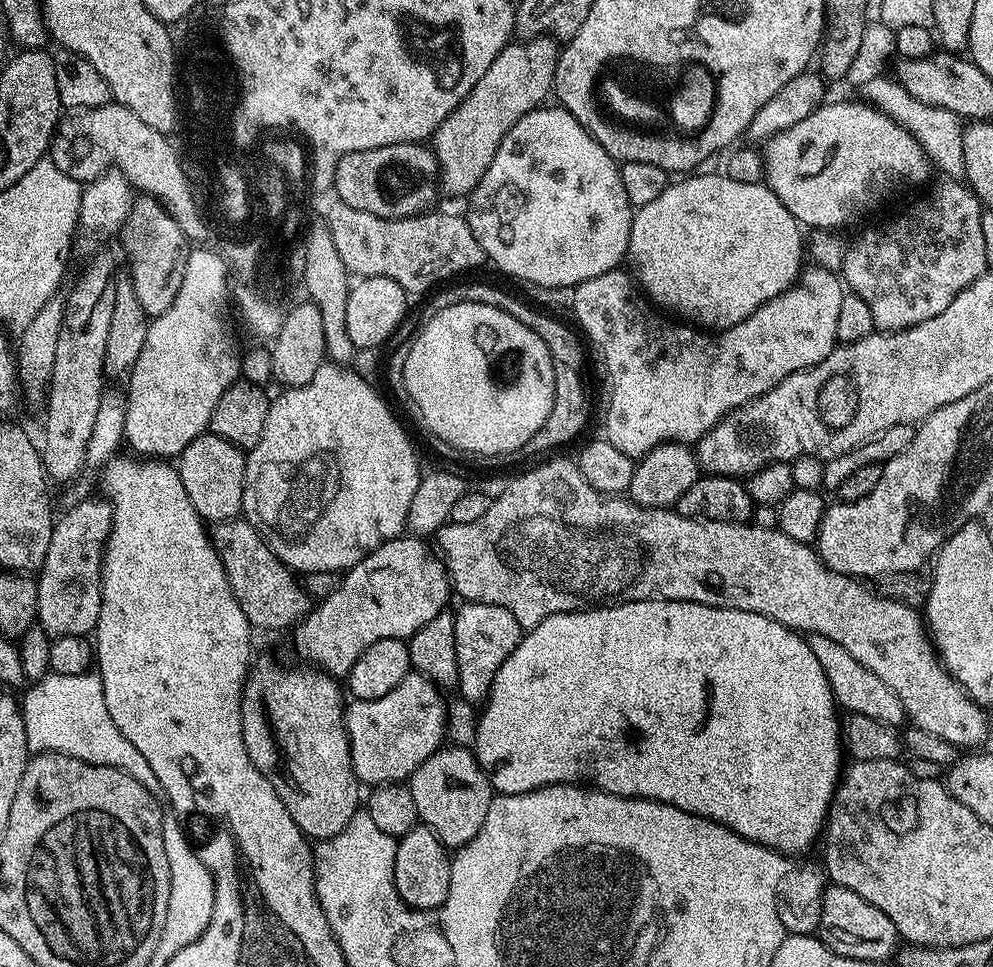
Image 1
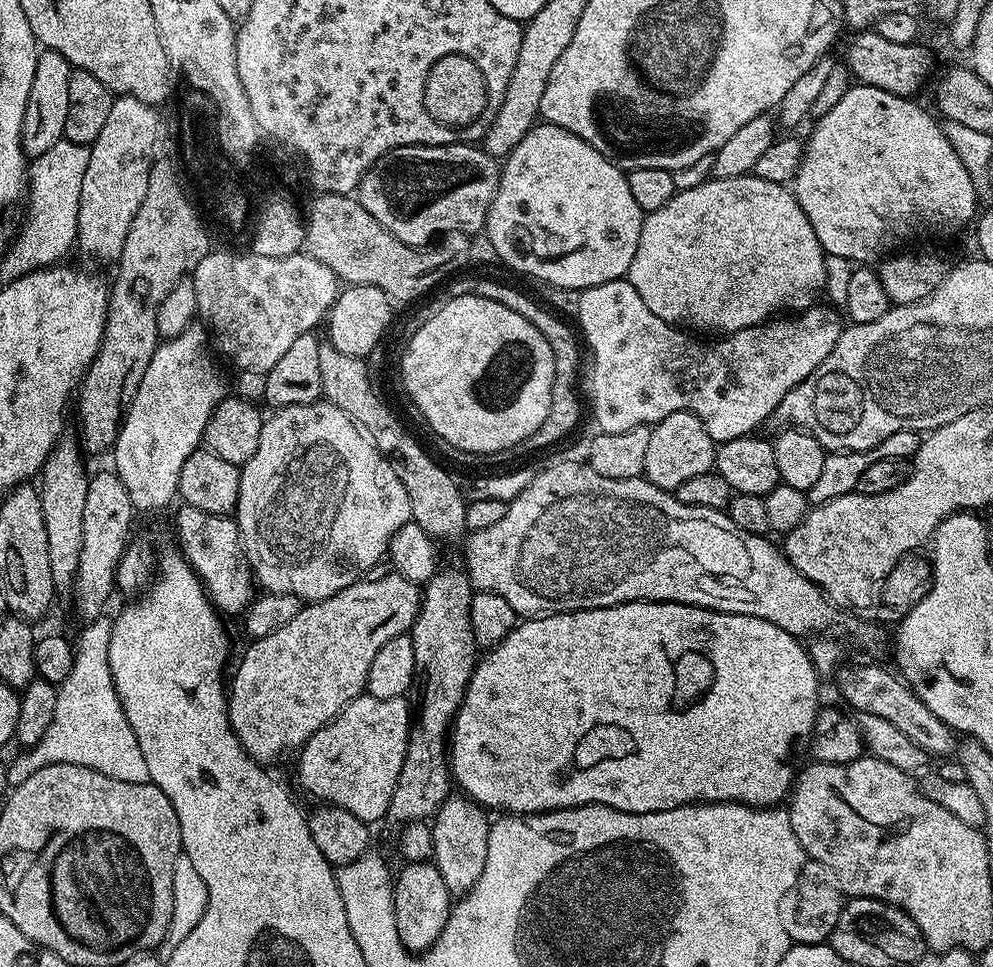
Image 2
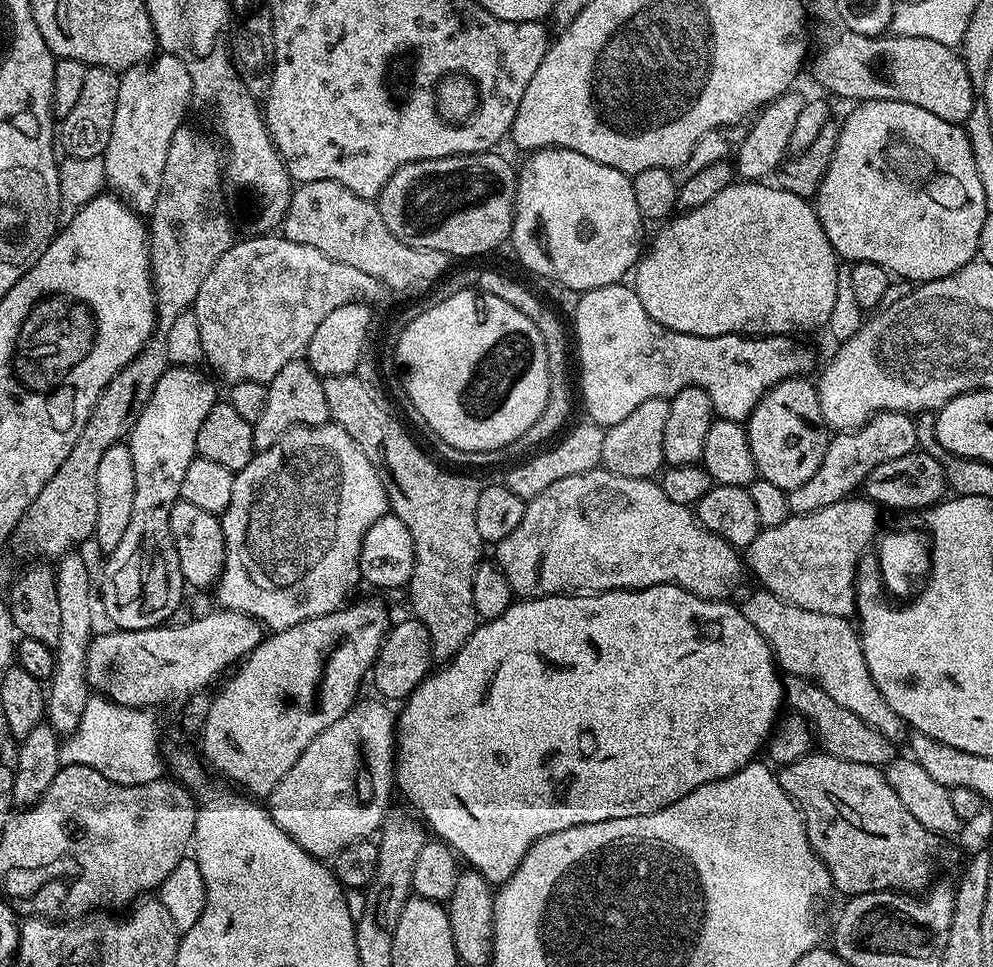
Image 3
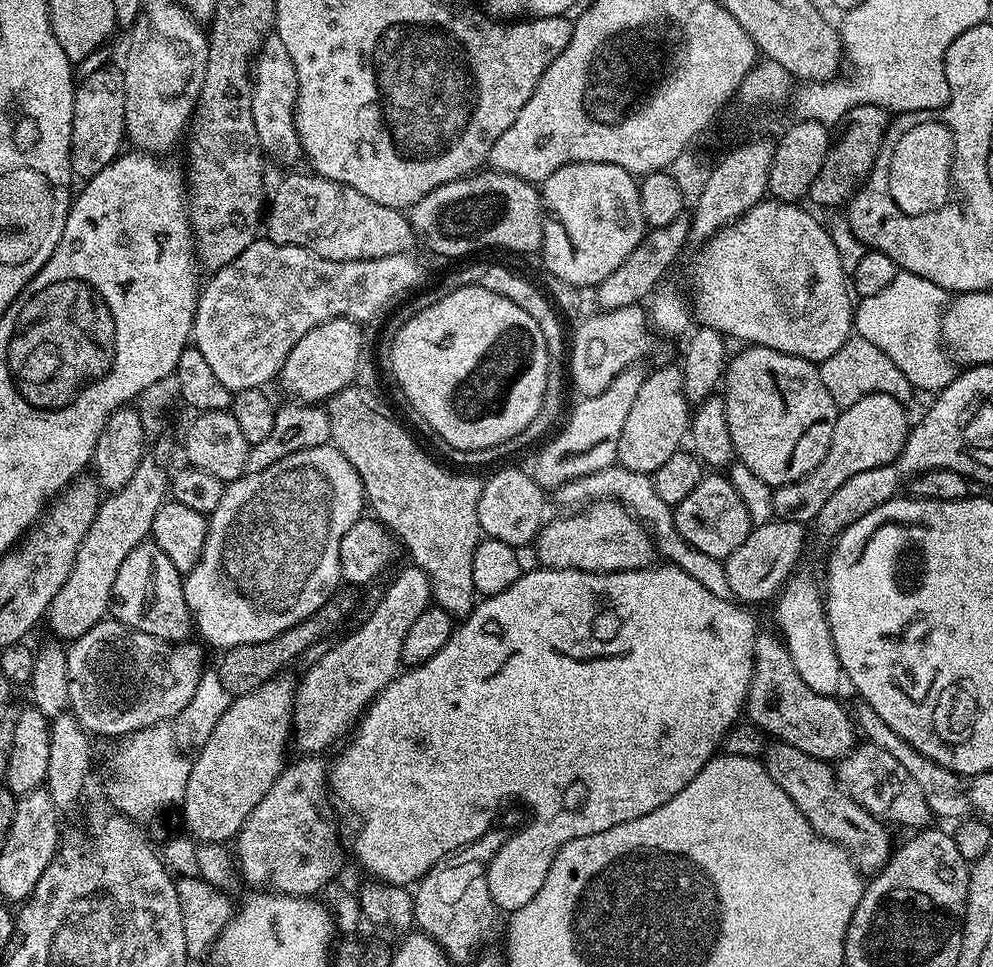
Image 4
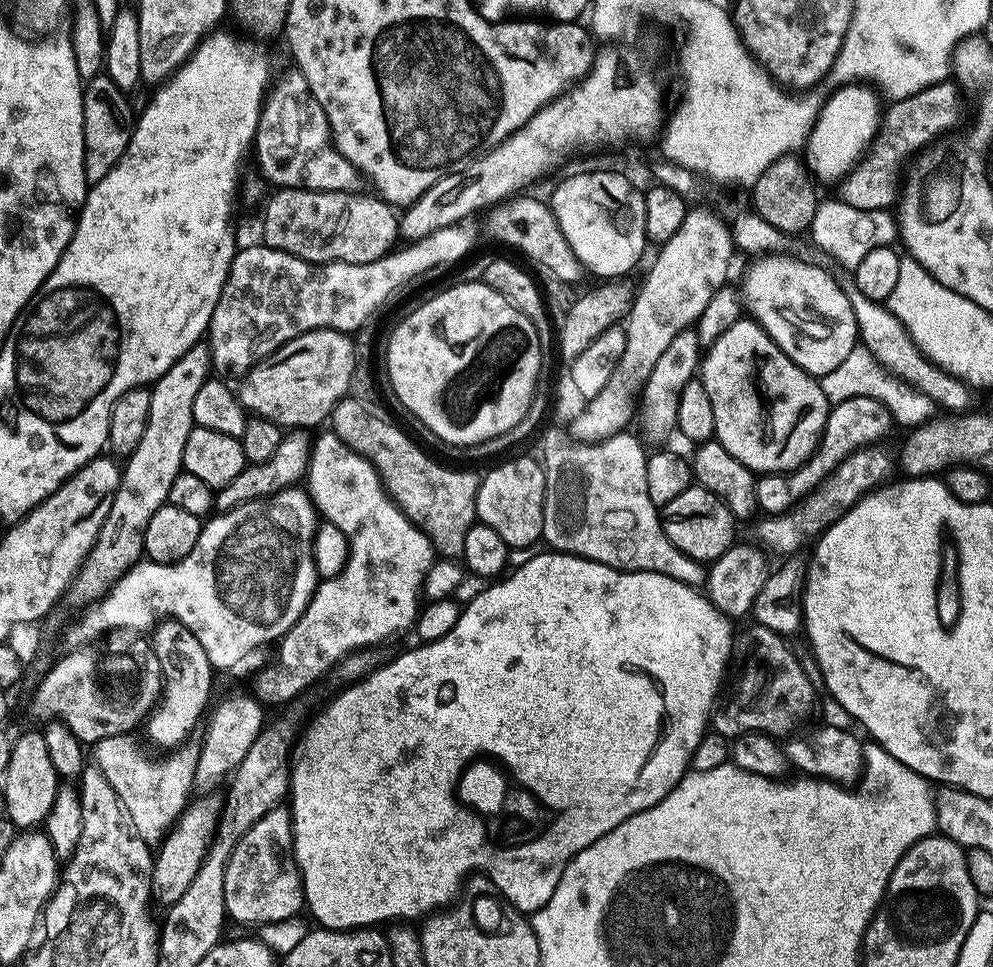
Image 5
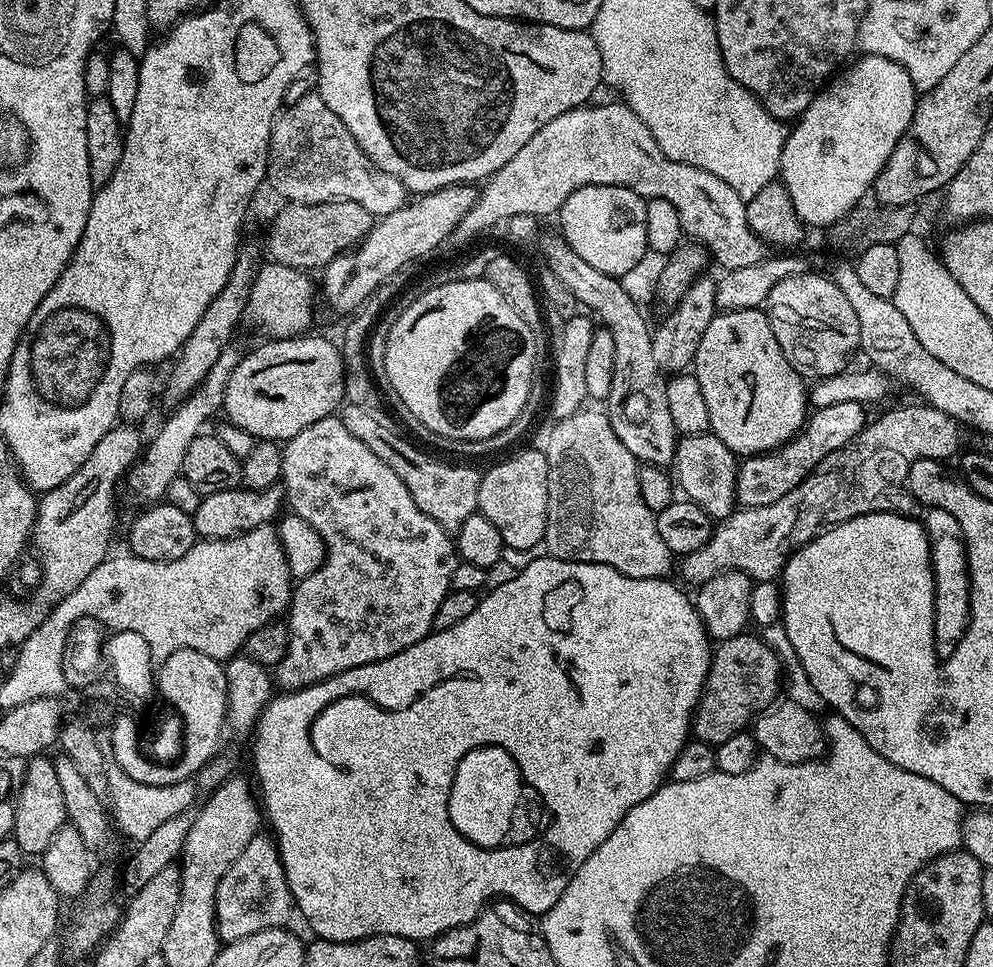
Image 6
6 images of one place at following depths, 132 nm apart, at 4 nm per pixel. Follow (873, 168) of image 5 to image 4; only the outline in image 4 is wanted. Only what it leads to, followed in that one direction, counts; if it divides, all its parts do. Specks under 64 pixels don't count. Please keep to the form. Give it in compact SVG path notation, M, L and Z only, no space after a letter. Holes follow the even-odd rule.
M873 104L851 108L846 117L846 123L839 129L841 130L840 137L837 140L835 137L829 143L826 162L822 162L822 170L818 170L818 178L814 178L814 182L811 183L807 199L813 200L820 208L836 208L839 204L840 207L847 205L870 174L878 150L882 146L884 129L889 123L890 113L887 108L879 108Z

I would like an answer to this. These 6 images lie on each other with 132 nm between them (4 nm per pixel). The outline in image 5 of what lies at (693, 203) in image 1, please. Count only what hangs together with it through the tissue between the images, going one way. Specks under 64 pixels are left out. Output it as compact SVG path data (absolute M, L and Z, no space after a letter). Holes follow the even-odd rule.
M764 254L748 268L744 276L742 304L747 315L761 324L766 334L794 361L799 368L806 370L817 378L837 369L846 356L858 344L854 310L846 298L841 281L835 280L824 268L811 264L808 260L799 260L788 254Z

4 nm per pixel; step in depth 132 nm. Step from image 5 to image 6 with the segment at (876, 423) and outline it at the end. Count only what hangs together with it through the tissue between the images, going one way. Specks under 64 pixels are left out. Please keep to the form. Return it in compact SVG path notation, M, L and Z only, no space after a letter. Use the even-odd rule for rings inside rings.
M838 402L838 406L817 408L805 419L804 427L792 440L773 452L759 452L739 461L736 470L736 502L740 508L761 508L778 502L790 490L817 471L819 463L828 454L846 446L866 425L865 405L858 402Z

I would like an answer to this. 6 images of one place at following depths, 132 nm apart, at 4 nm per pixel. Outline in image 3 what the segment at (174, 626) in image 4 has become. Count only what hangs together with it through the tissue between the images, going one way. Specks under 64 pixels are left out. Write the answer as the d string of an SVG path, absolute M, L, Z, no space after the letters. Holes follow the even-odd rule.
M172 366L167 372L162 374L162 378L158 378L158 386L154 386L152 397L146 402L146 406L142 410L142 414L138 414L138 422L134 422L132 431L126 437L126 443L130 450L130 458L134 462L134 510L130 514L130 526L126 526L126 534L122 534L122 542L118 542L118 546L114 546L114 550L107 557L108 565L104 568L104 581L98 584L98 600L104 603L104 612L108 615L109 625L115 626L117 629L125 632L133 632L134 630L146 630L147 628L159 628L165 622L171 621L172 616L180 608L180 603L184 600L184 592L186 593L186 585L182 578L182 570L178 566L178 550L174 550L174 538L170 534L170 510L174 506L174 502L180 499L180 491L182 490L182 477L186 475L186 469L190 466L196 454L196 443L198 442L198 430L202 426L202 422L206 422L206 414L210 414L210 410L218 403L216 396L216 388L200 373L201 369L196 366Z

